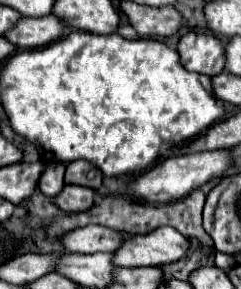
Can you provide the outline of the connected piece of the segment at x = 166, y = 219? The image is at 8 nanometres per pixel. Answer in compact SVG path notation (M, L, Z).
M201 190L191 192L187 198L183 198L179 202L159 204L159 206L133 204L133 202L123 200L123 198L107 196L107 198L103 198L101 202L97 202L87 212L55 218L53 224L47 228L47 232L49 232L49 236L57 236L57 234L67 234L71 228L75 230L75 228L81 228L81 226L87 226L87 224L101 224L101 226L107 226L107 228L113 228L113 230L123 230L127 234L147 234L147 232L151 232L151 230L155 230L159 226L173 226L173 228L177 228L187 238L199 238L201 244L203 244L203 250L209 252L211 246L213 246L213 242L211 242L211 238L207 236L207 232L201 226L201 210L203 210L203 204L205 204L205 194Z

